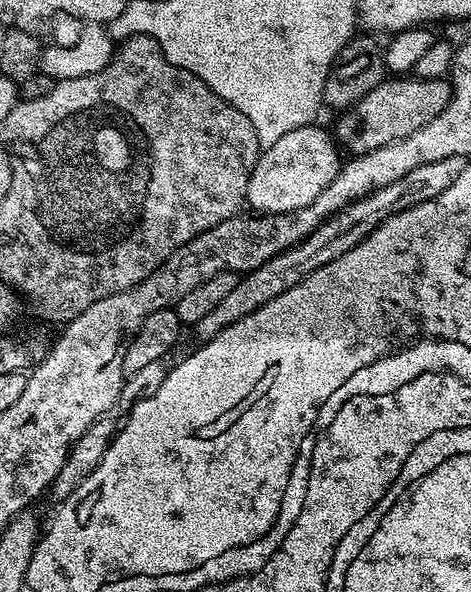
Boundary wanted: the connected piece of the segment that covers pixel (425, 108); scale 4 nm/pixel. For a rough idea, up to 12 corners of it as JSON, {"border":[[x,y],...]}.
{"border":[[386,78],[337,118],[351,157],[428,126],[449,79]]}

